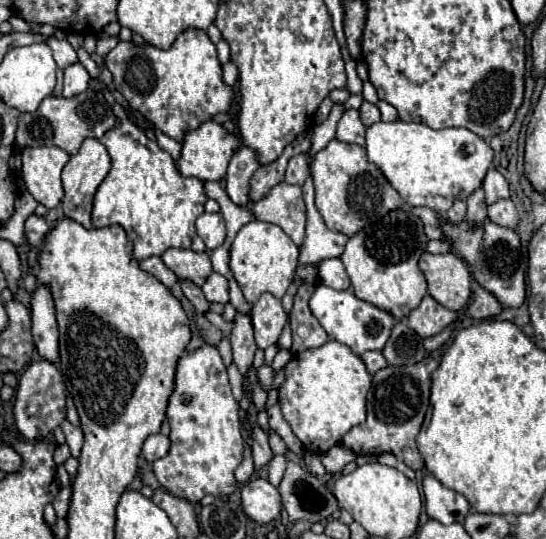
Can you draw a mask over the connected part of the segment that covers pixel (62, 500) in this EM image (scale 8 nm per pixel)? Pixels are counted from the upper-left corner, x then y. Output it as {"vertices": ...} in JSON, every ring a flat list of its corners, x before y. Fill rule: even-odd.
{"vertices":[[61,489,53,501,53,507,55,507,55,513,59,519,65,519,67,517,67,509,69,509,69,493,71,489]]}

